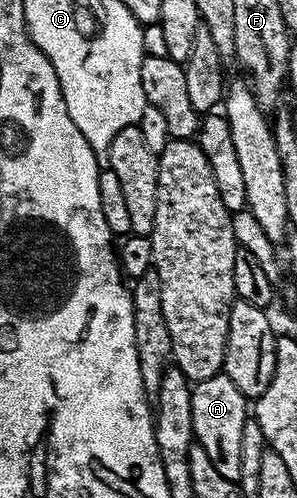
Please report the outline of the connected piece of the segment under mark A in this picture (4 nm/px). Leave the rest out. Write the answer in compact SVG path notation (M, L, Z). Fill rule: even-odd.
M222 372L202 380L192 387L192 407L194 408L195 445L206 448L206 456L221 476L231 482L240 481L242 472L242 428L250 418L250 406L244 394Z

